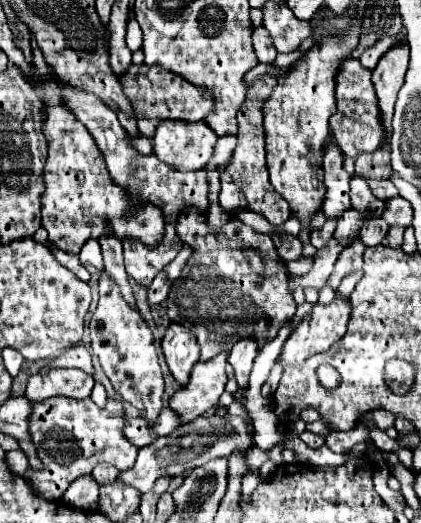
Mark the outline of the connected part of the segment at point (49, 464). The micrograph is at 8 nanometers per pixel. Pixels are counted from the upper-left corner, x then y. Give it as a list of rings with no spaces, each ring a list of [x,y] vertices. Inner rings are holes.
[[[50,398],[42,404],[34,404],[34,412],[30,416],[30,434],[32,442],[38,448],[38,456],[44,464],[44,470],[34,472],[28,470],[24,474],[26,482],[38,492],[38,496],[46,500],[60,500],[66,488],[98,462],[108,462],[116,466],[120,472],[130,470],[136,462],[138,448],[134,448],[124,436],[124,404],[120,400],[108,398],[104,408],[98,408],[90,398],[86,400],[62,400]]]

